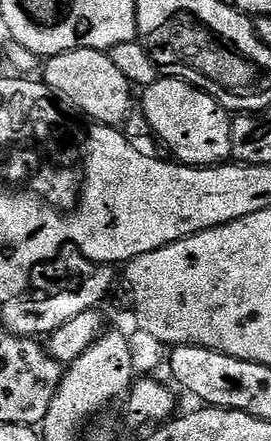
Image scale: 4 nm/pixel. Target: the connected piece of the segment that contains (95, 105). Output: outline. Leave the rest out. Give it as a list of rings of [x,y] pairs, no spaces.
[[[73,50],[45,59],[44,81],[59,98],[65,98],[72,106],[78,107],[87,118],[103,126],[121,127],[130,115],[132,103],[130,81],[112,64],[109,53],[101,50]]]

